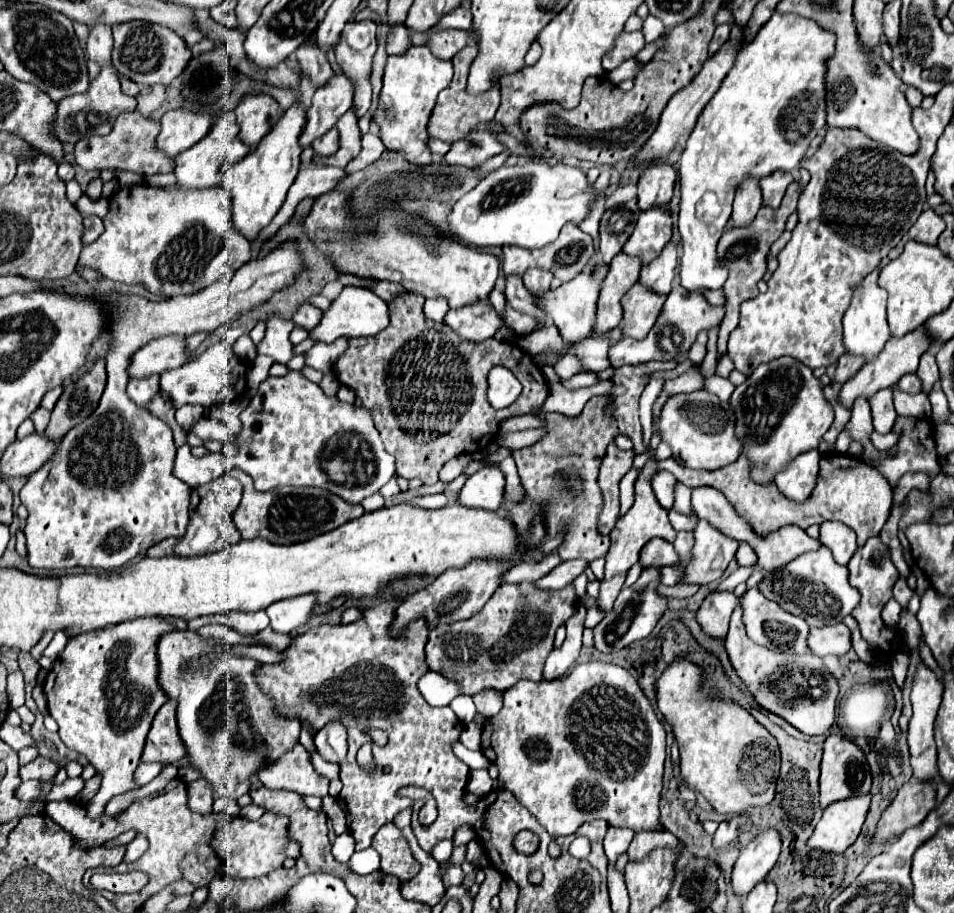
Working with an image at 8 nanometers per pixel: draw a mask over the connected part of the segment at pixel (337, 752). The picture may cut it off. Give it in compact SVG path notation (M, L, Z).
M331 722L329 726L325 726L325 730L319 730L315 734L315 746L323 760L335 764L343 762L347 756L345 726L341 726L339 722Z

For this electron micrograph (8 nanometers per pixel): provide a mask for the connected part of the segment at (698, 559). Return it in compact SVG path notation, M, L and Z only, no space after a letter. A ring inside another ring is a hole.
M699 520L695 528L695 546L693 560L685 568L685 578L681 582L707 584L725 572L727 564L735 558L739 542L715 526L709 526L707 520Z

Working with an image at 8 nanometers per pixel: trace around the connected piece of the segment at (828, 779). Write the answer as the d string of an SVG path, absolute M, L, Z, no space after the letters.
M831 734L825 740L825 748L823 748L819 786L821 786L819 804L823 808L827 808L829 804L833 804L837 800L869 794L869 790L871 790L871 772L869 772L869 766L867 766L867 760L865 760L865 754L861 752L861 748L857 744L853 744L849 738L841 736L841 734Z

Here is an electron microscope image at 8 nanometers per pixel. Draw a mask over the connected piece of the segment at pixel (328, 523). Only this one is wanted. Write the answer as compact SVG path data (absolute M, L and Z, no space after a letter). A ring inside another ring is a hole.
M229 470L229 476L237 478L243 484L243 500L235 512L235 526L239 528L245 540L265 538L273 544L295 544L309 540L313 536L325 534L339 528L341 524L359 518L365 510L361 506L349 504L337 494L321 488L277 488L273 492L259 492L253 488L253 478L243 470ZM291 490L291 492L289 492Z

